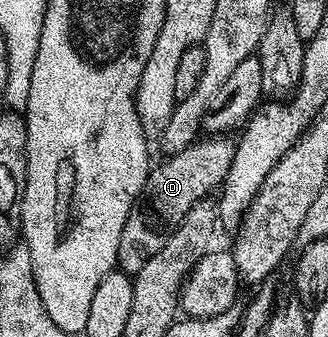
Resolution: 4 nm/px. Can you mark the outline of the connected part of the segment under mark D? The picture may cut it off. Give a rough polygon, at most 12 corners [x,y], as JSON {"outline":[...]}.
{"outline":[[200,137],[147,172],[117,267],[135,276],[197,201],[222,188],[236,140]]}

